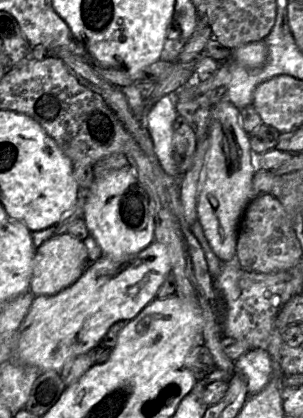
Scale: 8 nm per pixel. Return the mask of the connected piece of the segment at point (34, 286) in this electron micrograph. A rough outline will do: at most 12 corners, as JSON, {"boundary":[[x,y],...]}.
{"boundary":[[68,233],[36,250],[29,290],[55,295],[88,265],[83,241]]}

